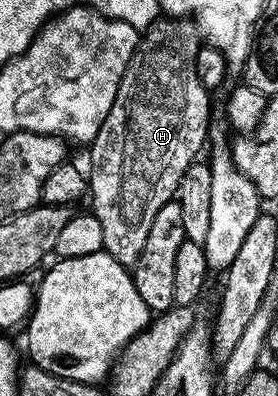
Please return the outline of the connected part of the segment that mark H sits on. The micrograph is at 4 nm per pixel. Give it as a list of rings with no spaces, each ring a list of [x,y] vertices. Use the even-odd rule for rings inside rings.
[[[164,17],[153,22],[143,32],[130,65],[126,65],[126,73],[122,73],[122,81],[118,85],[114,105],[110,105],[110,113],[106,113],[106,121],[102,121],[98,133],[92,138],[92,175],[90,171],[87,176],[90,199],[92,195],[90,211],[102,225],[104,250],[123,267],[135,267],[138,253],[142,253],[142,248],[146,246],[150,224],[154,222],[158,209],[173,202],[182,173],[186,173],[188,166],[197,162],[199,155],[196,154],[203,149],[204,143],[206,147],[209,142],[210,91],[202,85],[196,72],[196,54],[201,46],[199,31],[195,23],[187,18]]]

